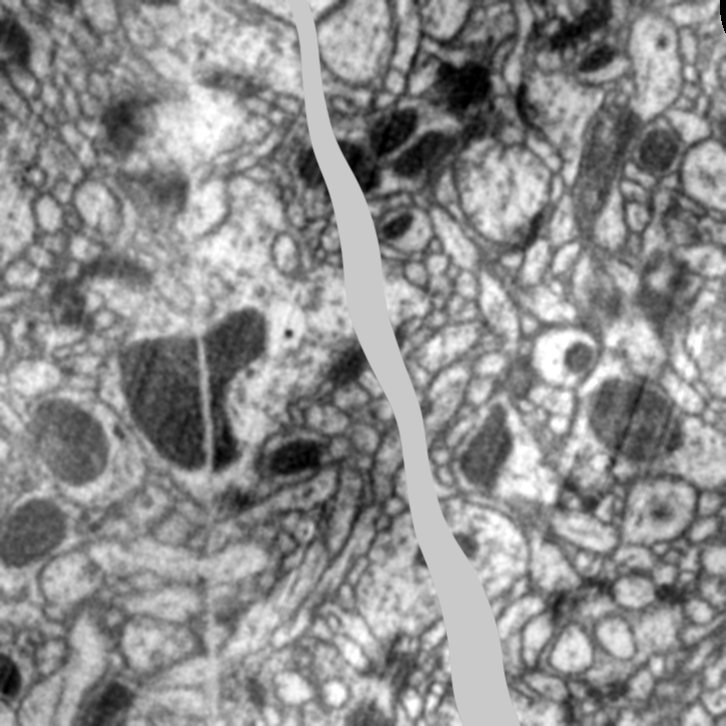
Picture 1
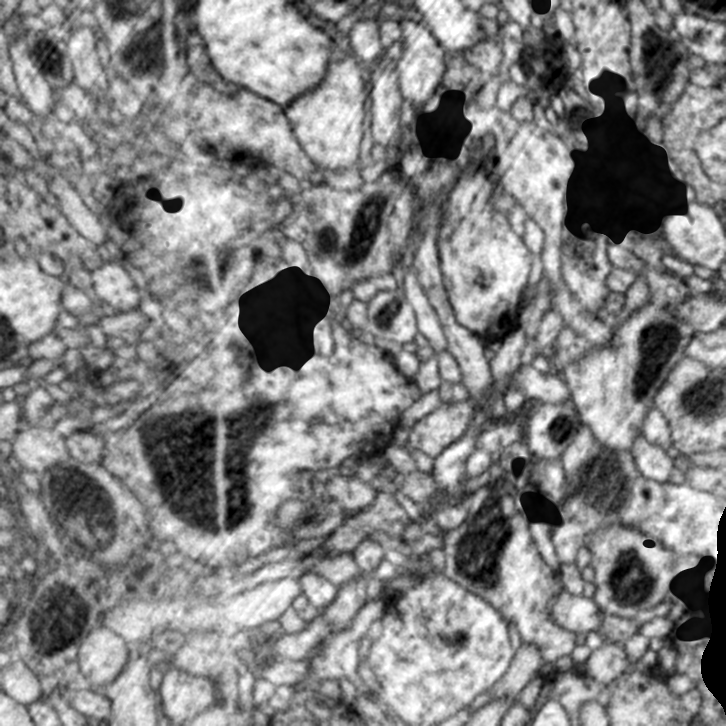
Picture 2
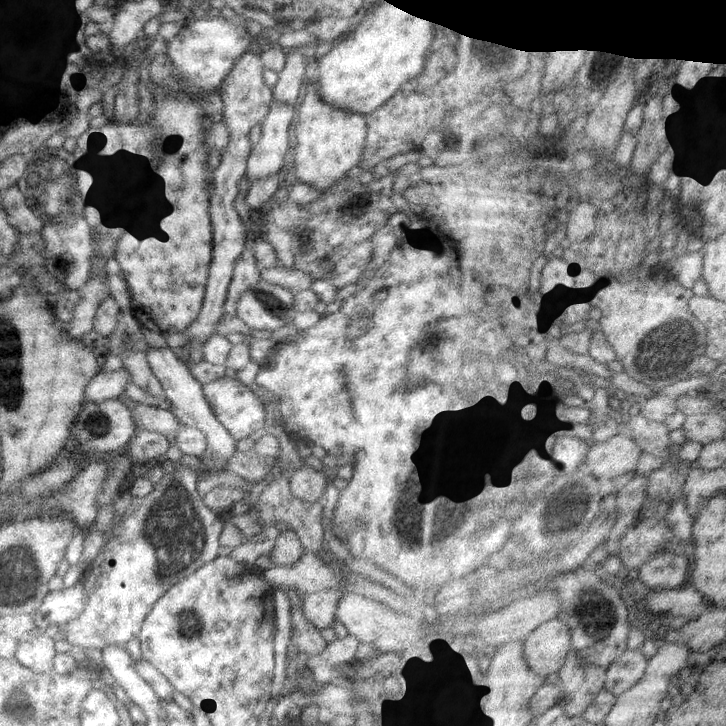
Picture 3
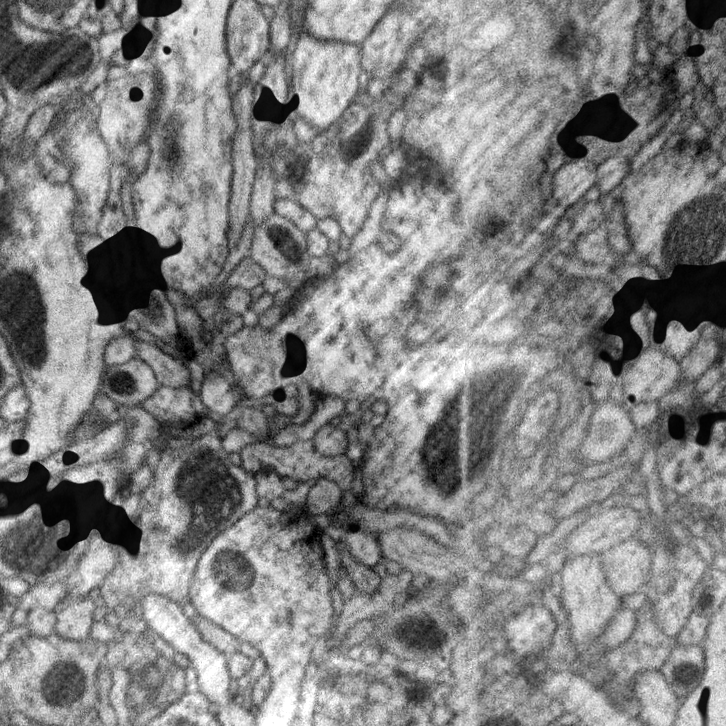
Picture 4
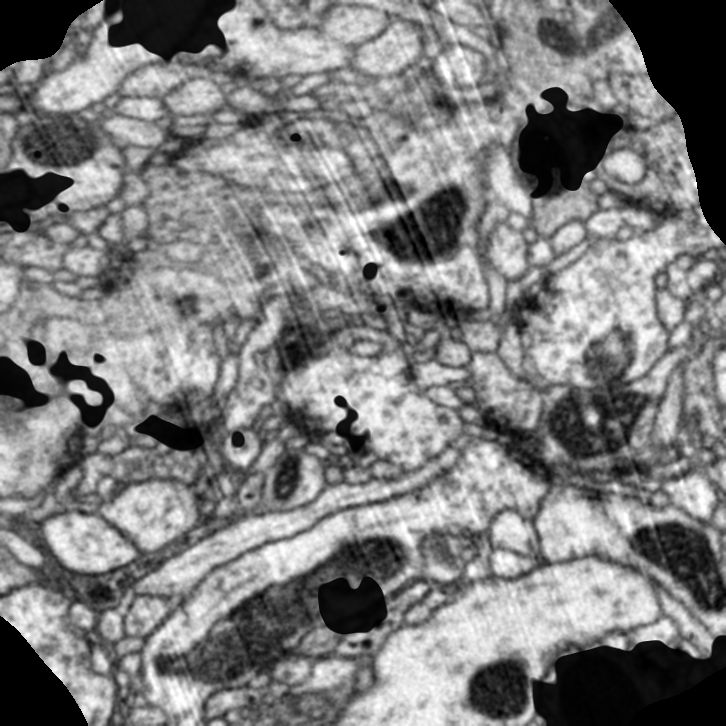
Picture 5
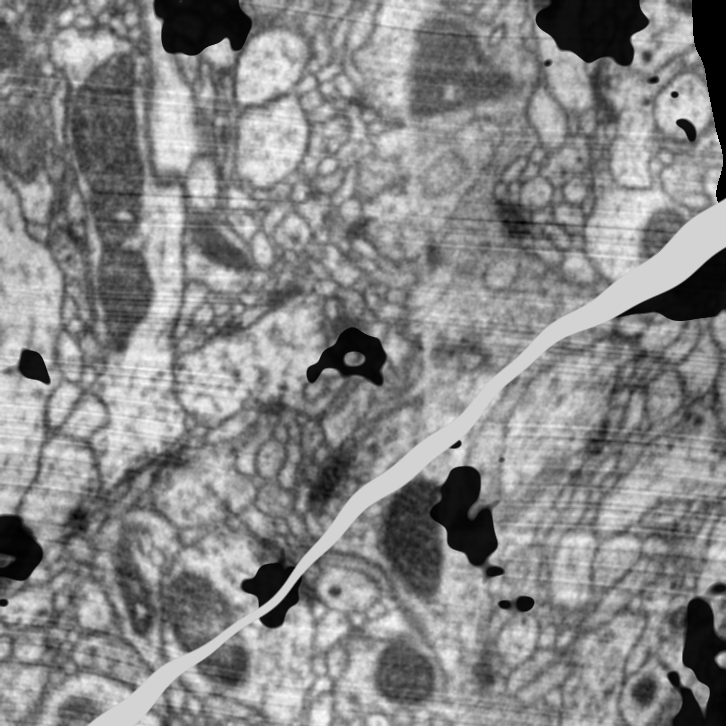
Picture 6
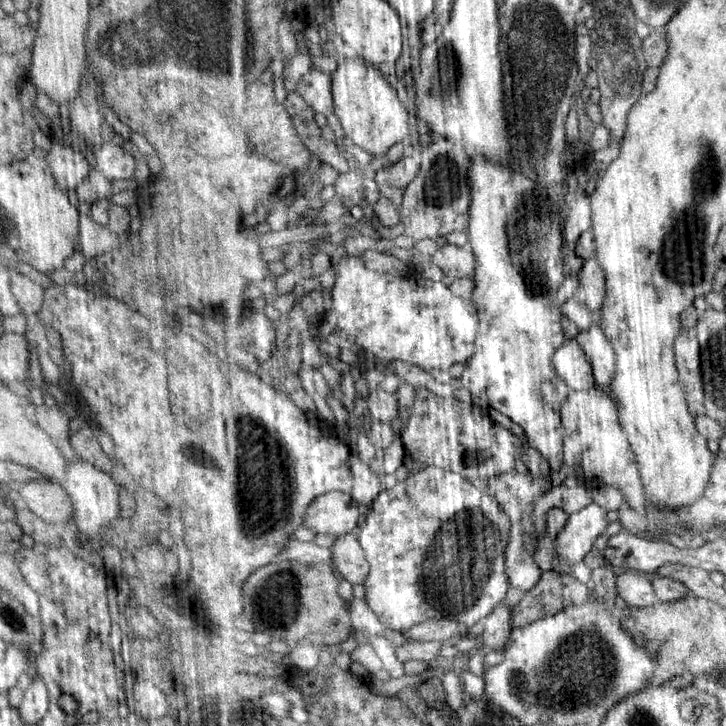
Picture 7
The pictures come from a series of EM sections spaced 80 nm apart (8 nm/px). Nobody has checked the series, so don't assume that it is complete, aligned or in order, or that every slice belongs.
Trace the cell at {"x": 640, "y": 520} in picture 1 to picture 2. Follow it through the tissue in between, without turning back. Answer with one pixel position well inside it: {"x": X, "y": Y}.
{"x": 630, "y": 573}

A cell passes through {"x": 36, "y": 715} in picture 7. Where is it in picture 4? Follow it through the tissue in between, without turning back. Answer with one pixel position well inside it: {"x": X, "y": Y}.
{"x": 660, "y": 704}

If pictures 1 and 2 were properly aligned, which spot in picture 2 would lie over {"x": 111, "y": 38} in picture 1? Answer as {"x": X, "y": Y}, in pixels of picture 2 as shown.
{"x": 110, "y": 116}

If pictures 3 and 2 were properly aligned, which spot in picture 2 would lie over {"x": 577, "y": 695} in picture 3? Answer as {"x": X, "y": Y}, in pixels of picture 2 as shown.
{"x": 66, "y": 703}

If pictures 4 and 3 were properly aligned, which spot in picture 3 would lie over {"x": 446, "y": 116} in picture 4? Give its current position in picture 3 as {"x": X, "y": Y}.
{"x": 457, "y": 187}

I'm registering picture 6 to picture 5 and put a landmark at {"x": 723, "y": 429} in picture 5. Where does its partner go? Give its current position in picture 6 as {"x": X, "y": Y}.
{"x": 69, "y": 666}

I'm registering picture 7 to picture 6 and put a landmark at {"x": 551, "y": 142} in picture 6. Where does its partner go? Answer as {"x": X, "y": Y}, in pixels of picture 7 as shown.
{"x": 91, "y": 110}

